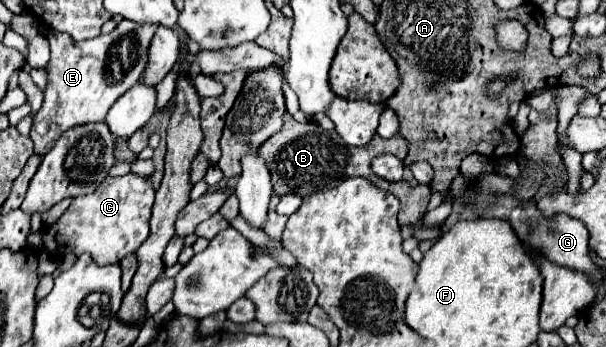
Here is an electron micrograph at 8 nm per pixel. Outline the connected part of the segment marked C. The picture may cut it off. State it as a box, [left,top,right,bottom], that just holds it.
[39,173,155,265]

